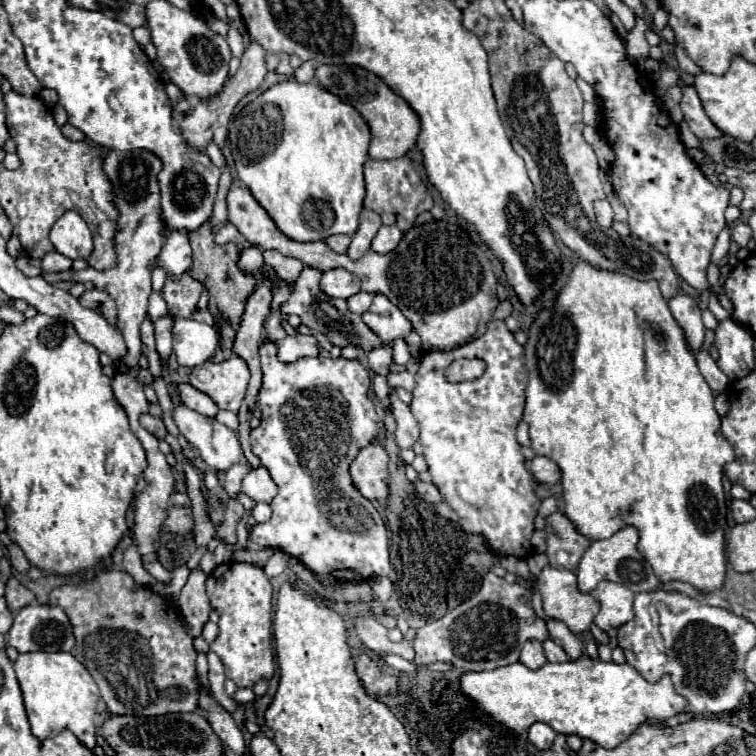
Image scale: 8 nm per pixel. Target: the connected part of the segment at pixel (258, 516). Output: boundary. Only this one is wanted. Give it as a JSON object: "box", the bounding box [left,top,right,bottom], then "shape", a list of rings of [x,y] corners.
{"box":[252,503,272,523],"shape":[[[258,503],[258,505],[252,509],[252,517],[256,519],[256,523],[268,521],[270,515],[272,515],[272,509],[270,509],[270,505],[266,505],[266,503]]]}

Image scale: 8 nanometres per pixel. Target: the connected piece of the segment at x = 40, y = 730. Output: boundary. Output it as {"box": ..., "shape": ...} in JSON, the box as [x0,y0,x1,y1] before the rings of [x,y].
{"box":[14,651,100,749],"shape":[[[58,651],[58,653],[20,653],[14,661],[14,671],[24,695],[24,705],[28,711],[28,721],[32,733],[38,739],[52,737],[62,729],[70,729],[78,741],[88,749],[96,745],[96,703],[100,699],[100,689],[88,669],[76,661],[74,655]]]}

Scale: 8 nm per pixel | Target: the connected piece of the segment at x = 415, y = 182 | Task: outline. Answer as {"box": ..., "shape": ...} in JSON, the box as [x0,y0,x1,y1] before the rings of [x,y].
{"box":[364,157,434,231],"shape":[[[398,157],[398,159],[368,159],[364,165],[364,177],[366,177],[366,197],[364,207],[372,209],[376,213],[394,213],[396,225],[402,231],[408,231],[414,227],[416,217],[422,211],[430,211],[434,205],[434,197],[426,183],[422,181],[420,173],[416,171],[416,163],[410,157]]]}

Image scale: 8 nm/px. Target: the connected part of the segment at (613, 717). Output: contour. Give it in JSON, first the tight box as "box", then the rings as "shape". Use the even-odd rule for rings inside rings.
{"box":[460,655,688,749],"shape":[[[580,655],[566,663],[546,663],[536,671],[530,671],[522,663],[512,663],[494,671],[470,671],[462,675],[460,683],[462,693],[472,697],[480,709],[518,733],[542,721],[556,733],[578,735],[604,749],[614,749],[626,741],[644,721],[670,719],[688,707],[688,701],[672,689],[672,679],[668,675],[656,683],[648,683],[628,663],[604,663],[588,655]]]}

